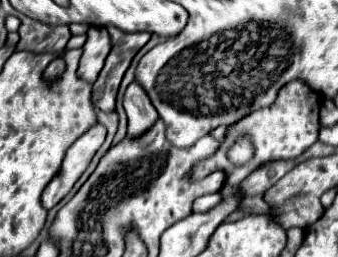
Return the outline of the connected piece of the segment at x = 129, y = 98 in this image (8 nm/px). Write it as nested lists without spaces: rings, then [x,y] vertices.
[[[131,83],[125,91],[123,97],[123,107],[129,117],[129,127],[127,127],[127,137],[135,139],[137,135],[149,131],[153,123],[159,119],[155,107],[151,105],[149,97],[145,95],[145,89],[137,83]]]

